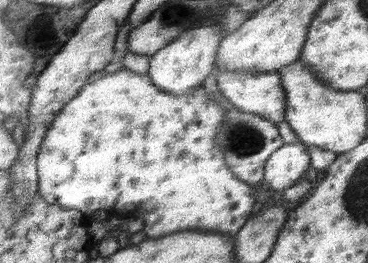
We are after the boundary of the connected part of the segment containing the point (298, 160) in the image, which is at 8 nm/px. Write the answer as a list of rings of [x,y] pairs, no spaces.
[[[306,143],[286,144],[269,159],[265,183],[277,194],[284,193],[306,179],[311,165],[311,150]]]

